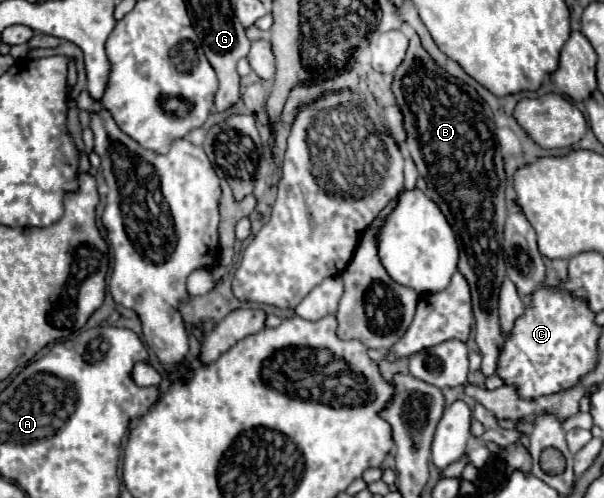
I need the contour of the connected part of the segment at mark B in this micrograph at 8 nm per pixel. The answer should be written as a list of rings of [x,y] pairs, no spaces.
[[[417,34],[409,36],[407,56],[399,64],[397,72],[393,74],[391,90],[405,120],[407,138],[405,138],[403,150],[413,158],[419,174],[429,182],[425,194],[433,202],[437,202],[437,206],[445,214],[459,242],[459,272],[467,278],[473,294],[475,340],[483,358],[481,372],[485,376],[493,376],[497,374],[497,356],[505,342],[505,336],[499,326],[499,316],[497,316],[497,296],[505,278],[505,260],[503,260],[501,244],[503,244],[503,222],[507,218],[507,198],[505,198],[507,176],[503,170],[503,158],[501,158],[501,148],[495,134],[491,108],[477,94],[475,88],[471,88],[463,80],[457,82],[455,76],[449,78],[449,74],[441,66],[437,66],[437,62],[425,52]]]

